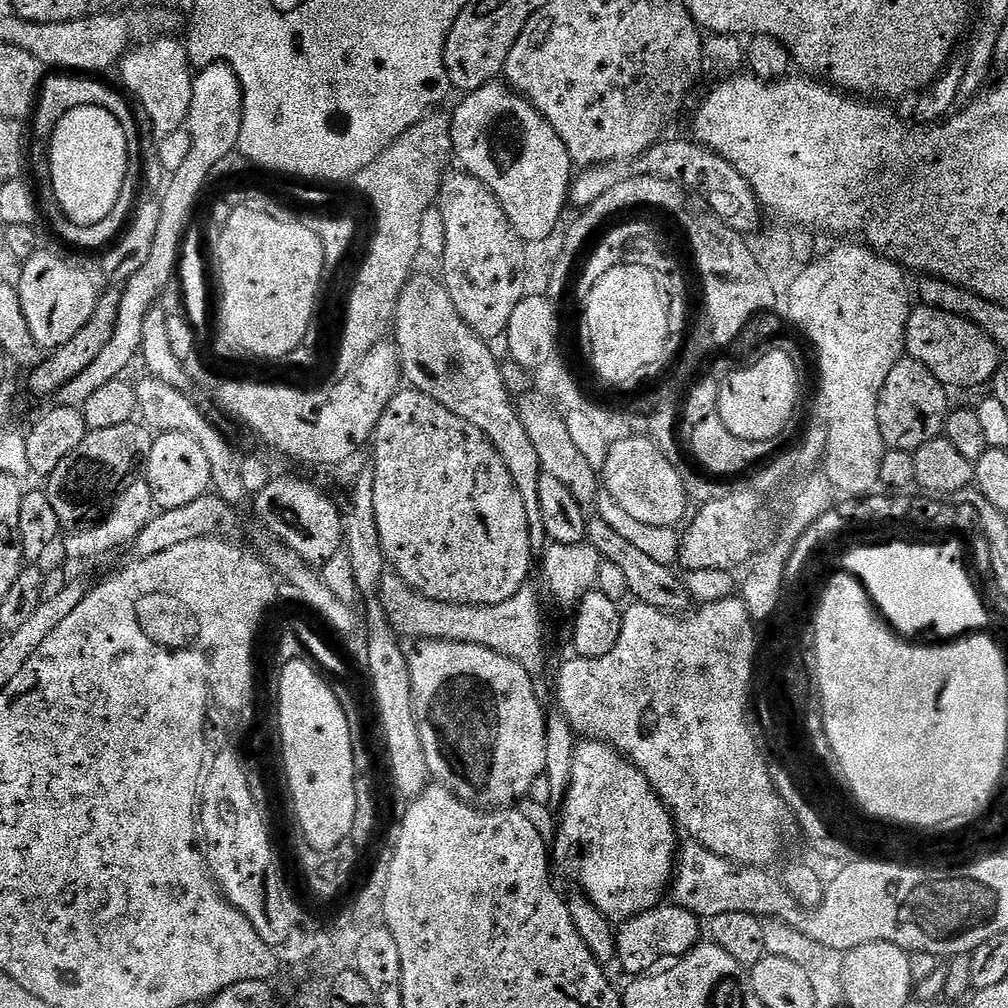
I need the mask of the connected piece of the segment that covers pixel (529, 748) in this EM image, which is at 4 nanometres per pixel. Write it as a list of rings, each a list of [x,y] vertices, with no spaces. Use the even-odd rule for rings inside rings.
[[[425,639],[421,643],[420,649],[416,653],[412,652],[410,656],[411,670],[412,670],[412,688],[413,688],[413,710],[417,718],[418,734],[422,742],[422,750],[425,751],[426,766],[428,767],[429,777],[437,785],[449,788],[450,791],[455,794],[460,800],[463,800],[465,804],[473,805],[481,810],[508,810],[513,807],[519,800],[523,800],[532,791],[531,788],[535,786],[536,779],[543,777],[547,773],[547,734],[545,732],[545,719],[546,711],[540,705],[540,700],[536,697],[536,688],[532,685],[534,680],[533,673],[529,672],[528,669],[523,668],[520,663],[516,660],[511,660],[508,656],[498,654],[493,649],[488,649],[486,646],[474,645],[474,644],[463,644],[462,642],[452,640],[435,640]],[[450,676],[456,676],[456,692],[462,692],[464,688],[468,688],[466,696],[470,696],[472,704],[478,706],[478,710],[482,708],[482,716],[478,716],[478,720],[474,720],[474,724],[468,724],[466,730],[458,730],[458,716],[456,714],[450,714],[450,712],[444,712],[434,700],[434,692],[446,682],[450,680]]]

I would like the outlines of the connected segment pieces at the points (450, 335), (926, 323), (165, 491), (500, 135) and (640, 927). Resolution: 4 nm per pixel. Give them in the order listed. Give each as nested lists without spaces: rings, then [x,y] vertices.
[[[413,275],[402,290],[396,304],[394,343],[400,350],[400,367],[413,389],[425,392],[446,410],[458,414],[470,426],[482,430],[506,462],[515,485],[522,494],[530,526],[533,551],[547,547],[548,535],[542,523],[542,508],[538,503],[538,482],[543,476],[538,453],[530,441],[530,434],[516,412],[514,398],[508,393],[500,373],[501,361],[488,349],[489,341],[478,335],[466,323],[454,306],[447,287],[432,276]]]
[[[916,306],[909,311],[904,346],[911,359],[922,362],[949,389],[976,388],[993,379],[1002,363],[1000,347],[969,320],[937,308]]]
[[[159,433],[147,458],[147,468],[146,483],[150,489],[150,500],[157,504],[157,509],[177,510],[178,507],[190,506],[209,495],[210,489],[206,482],[212,482],[210,458],[206,458],[206,450],[202,450],[202,446],[198,446],[190,434]]]
[[[493,82],[482,86],[478,90],[467,93],[463,97],[464,100],[456,108],[456,113],[451,113],[450,123],[452,125],[452,150],[457,161],[461,160],[463,171],[467,172],[469,176],[473,176],[478,182],[482,182],[495,194],[498,202],[502,206],[502,210],[506,214],[506,218],[510,222],[510,226],[517,234],[520,235],[521,240],[525,245],[540,246],[544,240],[550,239],[557,235],[558,229],[556,227],[560,224],[560,215],[564,212],[564,203],[569,203],[570,189],[574,179],[574,165],[570,154],[566,150],[566,142],[562,142],[562,138],[558,138],[558,130],[554,130],[554,126],[550,126],[550,122],[543,116],[534,105],[529,102],[523,94],[516,91],[515,88],[509,86],[504,82]]]
[[[657,906],[650,912],[643,912],[641,916],[636,916],[633,920],[627,921],[621,927],[624,929],[621,930],[620,928],[616,932],[618,964],[621,964],[629,972],[629,977],[639,978],[645,975],[646,970],[655,969],[657,966],[663,965],[673,958],[686,956],[701,943],[701,917],[690,914],[685,908],[677,908],[675,906],[664,907]]]

